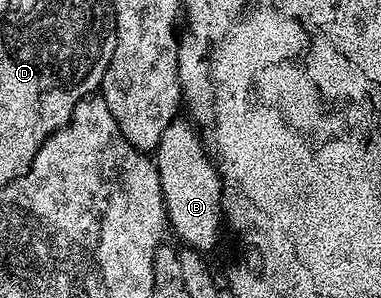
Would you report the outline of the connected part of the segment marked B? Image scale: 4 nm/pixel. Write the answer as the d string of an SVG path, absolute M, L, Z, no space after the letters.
M176 118L170 123L168 130L164 130L156 149L156 163L169 227L183 240L181 242L183 245L193 248L196 252L210 254L218 244L218 231L224 228L222 180L218 177L218 169L210 153L206 151L199 129L189 119Z

